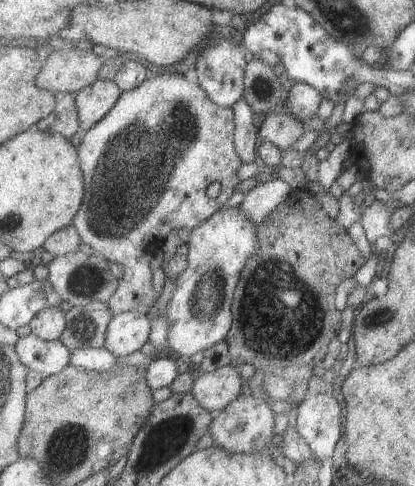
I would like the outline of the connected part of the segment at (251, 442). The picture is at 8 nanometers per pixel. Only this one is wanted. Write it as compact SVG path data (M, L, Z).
M254 394L240 396L234 402L231 402L226 409L215 413L215 420L211 424L209 432L214 444L223 446L233 453L268 452L268 448L272 446L272 438L274 438L275 413L266 399Z

